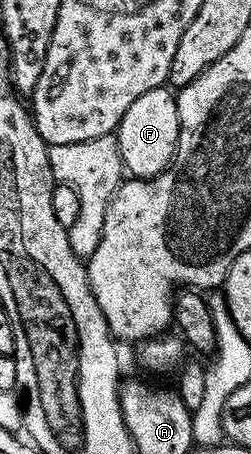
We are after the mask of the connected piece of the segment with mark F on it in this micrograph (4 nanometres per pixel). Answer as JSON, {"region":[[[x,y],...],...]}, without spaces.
{"region":[[[162,87],[147,91],[147,95],[139,95],[139,99],[127,107],[127,115],[123,115],[115,134],[121,163],[128,176],[133,179],[148,179],[157,177],[164,169],[170,168],[177,151],[180,126],[177,99],[168,88]]]}

